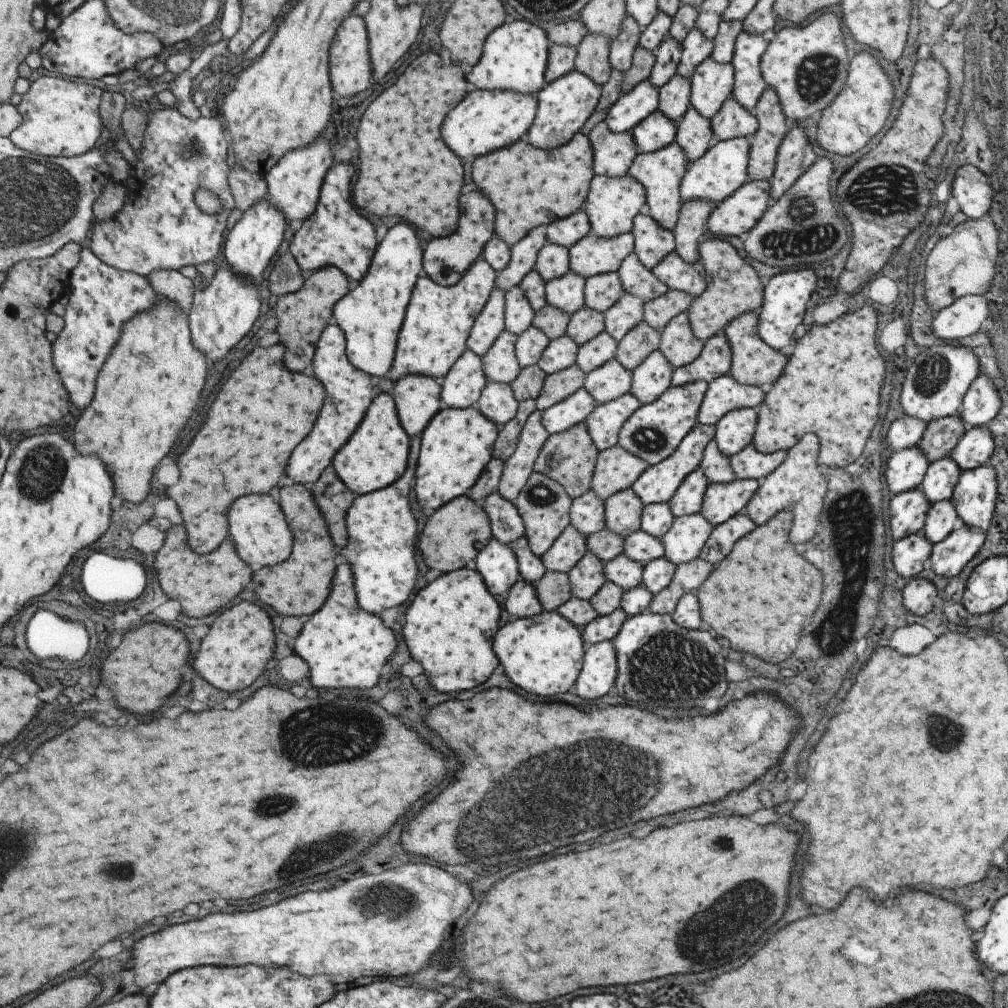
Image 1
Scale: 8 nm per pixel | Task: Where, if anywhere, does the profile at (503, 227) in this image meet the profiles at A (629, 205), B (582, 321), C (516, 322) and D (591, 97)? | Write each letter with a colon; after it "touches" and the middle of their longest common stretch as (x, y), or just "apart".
A: touches (587, 191)
B: apart
C: apart
D: touches (548, 149)

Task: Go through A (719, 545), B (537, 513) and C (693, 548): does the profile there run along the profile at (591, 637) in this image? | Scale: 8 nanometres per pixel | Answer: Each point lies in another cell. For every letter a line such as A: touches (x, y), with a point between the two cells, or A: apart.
A: apart
B: apart
C: apart

